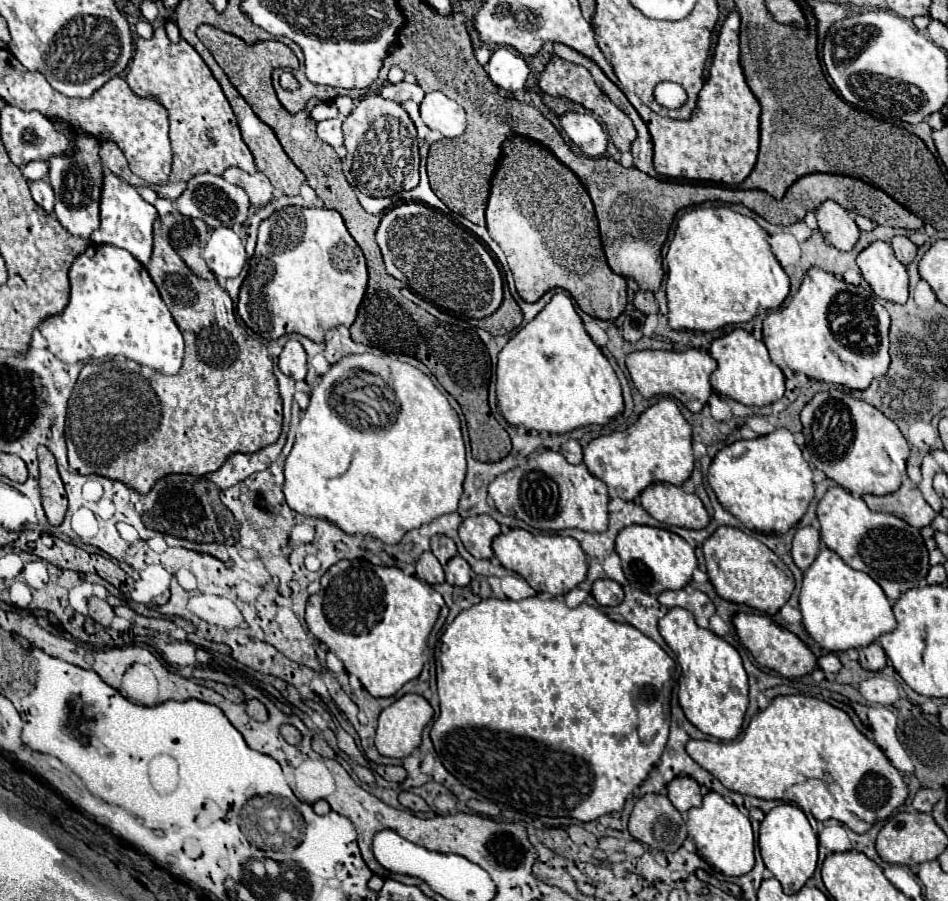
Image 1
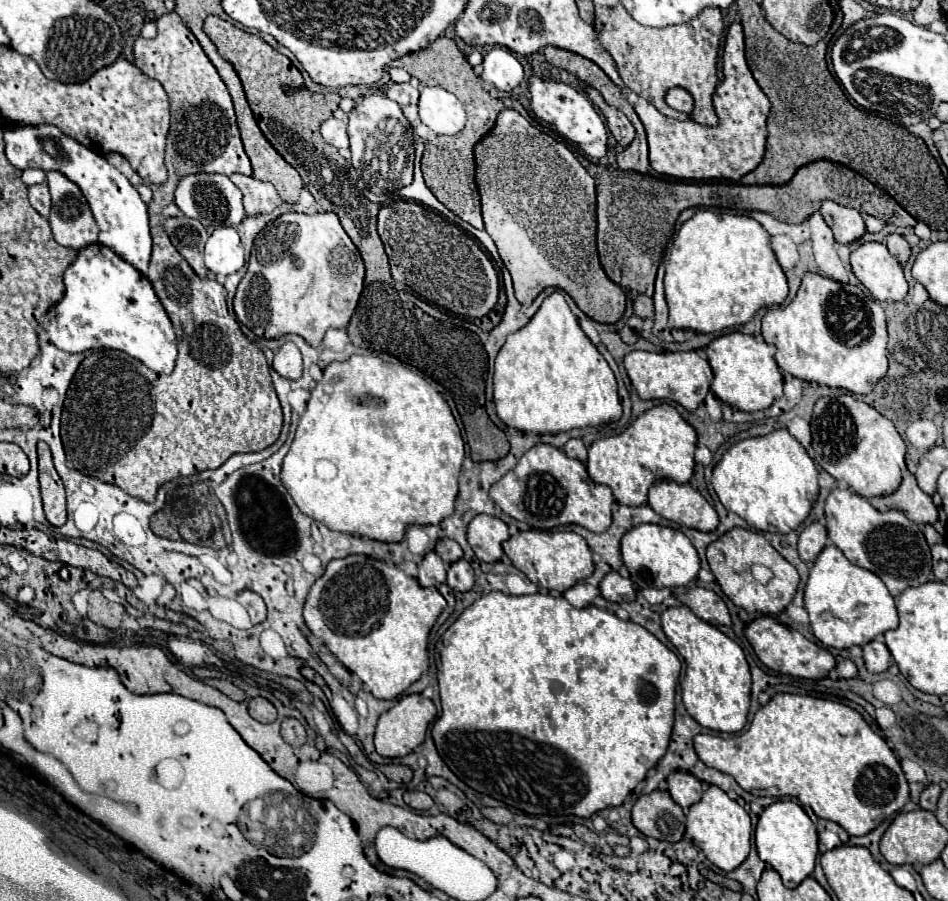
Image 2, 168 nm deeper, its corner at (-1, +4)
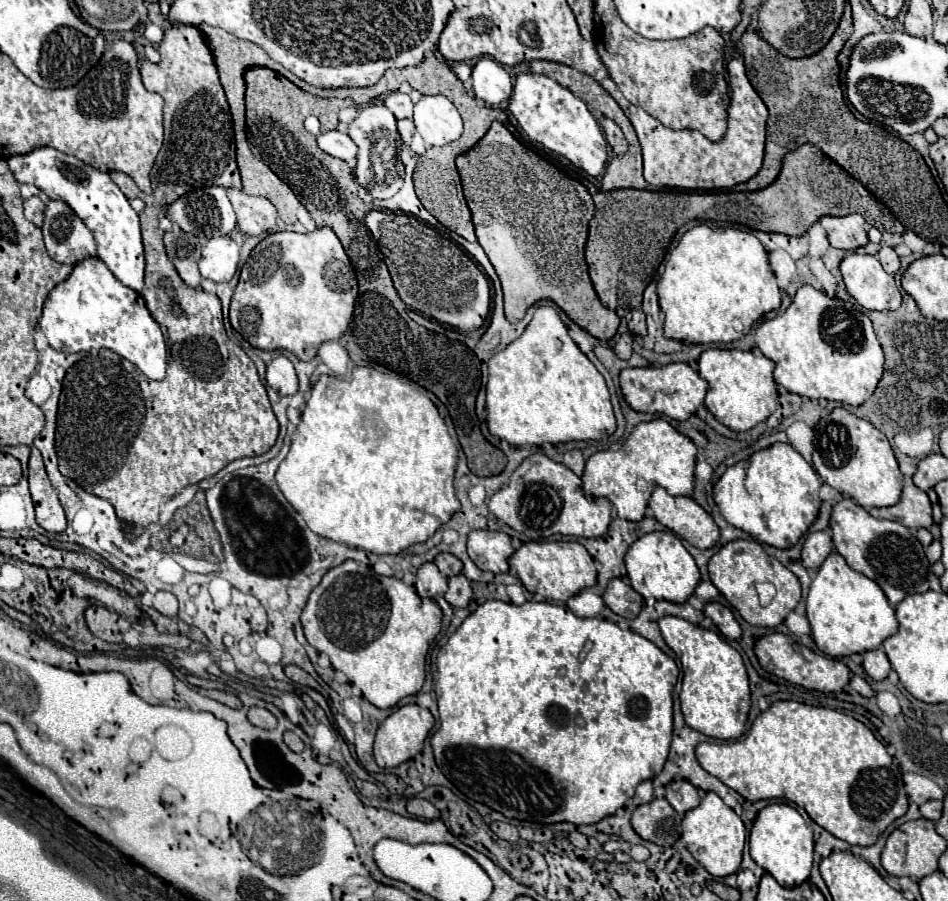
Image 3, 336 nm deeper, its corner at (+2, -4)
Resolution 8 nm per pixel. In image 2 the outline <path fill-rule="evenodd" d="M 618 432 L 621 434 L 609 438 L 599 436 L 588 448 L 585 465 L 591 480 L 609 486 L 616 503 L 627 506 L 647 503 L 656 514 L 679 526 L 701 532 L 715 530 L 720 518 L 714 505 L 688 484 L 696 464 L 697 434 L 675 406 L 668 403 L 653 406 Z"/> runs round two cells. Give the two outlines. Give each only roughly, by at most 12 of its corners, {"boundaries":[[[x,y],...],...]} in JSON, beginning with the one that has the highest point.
{"boundaries":[[[675,406],[599,436],[585,461],[616,503],[647,503],[652,483],[685,484],[697,434]],[[661,480],[647,505],[679,526],[712,532],[714,505],[688,483]]]}

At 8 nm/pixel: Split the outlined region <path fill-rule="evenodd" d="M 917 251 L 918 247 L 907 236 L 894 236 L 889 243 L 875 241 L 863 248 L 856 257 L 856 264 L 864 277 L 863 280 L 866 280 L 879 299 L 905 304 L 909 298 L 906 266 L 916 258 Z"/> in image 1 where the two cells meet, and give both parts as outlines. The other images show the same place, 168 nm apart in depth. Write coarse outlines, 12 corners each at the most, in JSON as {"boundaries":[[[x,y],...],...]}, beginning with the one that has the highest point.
{"boundaries":[[[907,236],[889,243],[905,267],[916,258],[918,247]],[[890,243],[863,248],[856,264],[881,300],[905,304],[906,267]]]}

